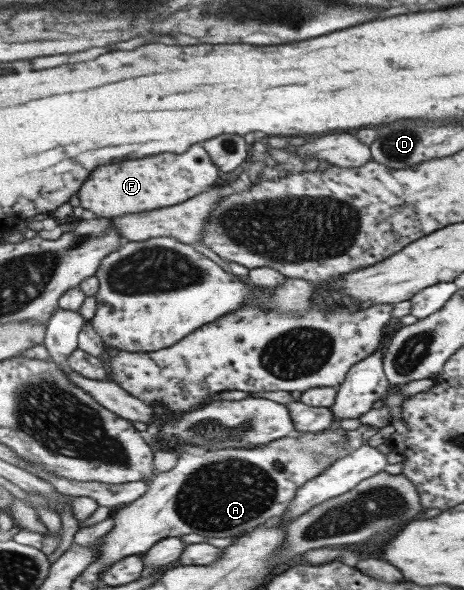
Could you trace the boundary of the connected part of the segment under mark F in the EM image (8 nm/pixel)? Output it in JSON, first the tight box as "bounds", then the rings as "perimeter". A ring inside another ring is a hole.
{"bounds":[78,145,218,217],"perimeter":[[[194,145],[182,155],[154,155],[114,163],[114,167],[96,167],[80,187],[78,195],[80,205],[84,209],[92,209],[98,217],[118,217],[184,203],[186,199],[214,187],[216,179],[218,168],[200,145]]]}

